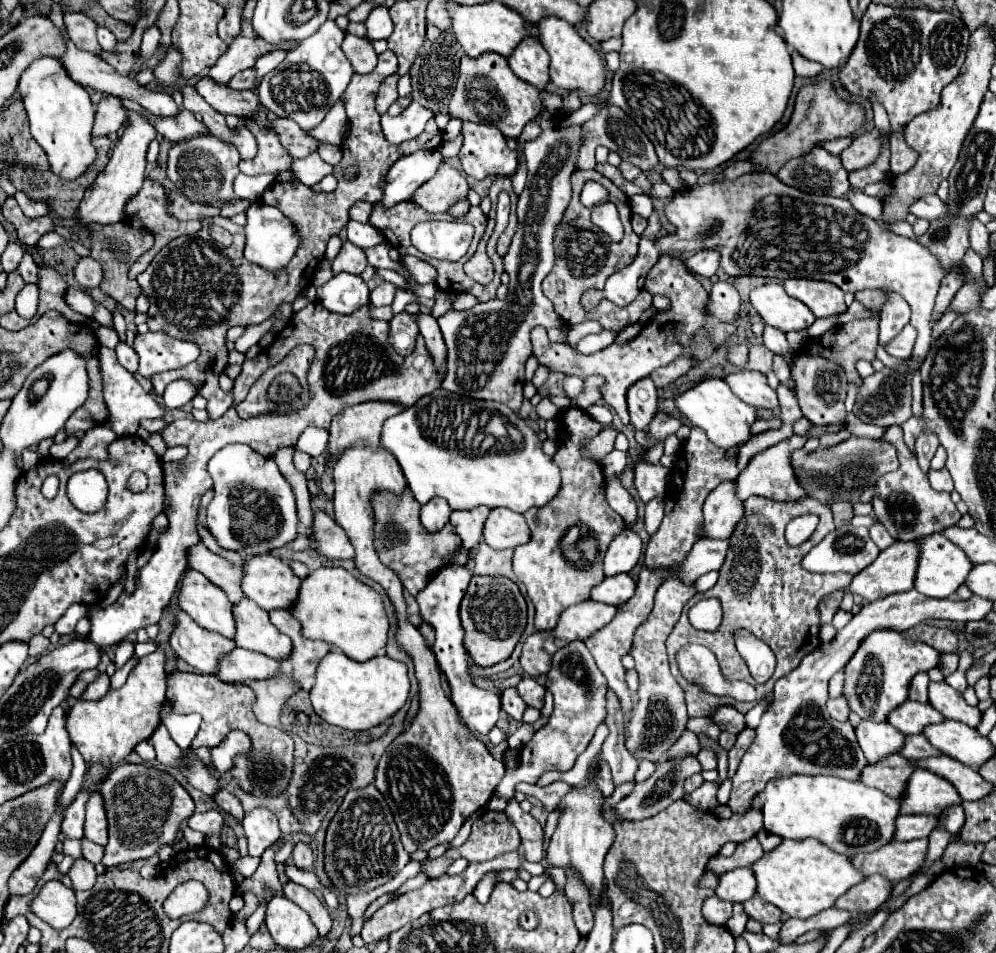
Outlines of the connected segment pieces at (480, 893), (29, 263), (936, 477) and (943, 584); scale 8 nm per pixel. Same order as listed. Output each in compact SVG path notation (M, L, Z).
M498 871L496 873L492 873L492 875L484 875L484 879L476 885L476 891L474 891L474 897L478 899L478 901L488 901L488 895L492 893L492 889L494 889L494 885L498 883Z
M26 251L24 253L24 257L22 257L22 261L20 261L20 265L18 265L18 269L16 269L20 275L22 275L22 279L26 281L26 283L36 283L38 279L38 267L36 267L36 263L34 263L34 259L32 259L32 255Z
M940 469L940 471L930 471L928 473L928 479L930 479L930 485L936 489L936 491L954 491L954 485L952 485L952 477L946 469Z
M932 533L932 535L922 535L916 539L920 547L920 559L918 559L918 571L916 571L916 581L914 589L920 591L926 597L950 597L966 579L968 571L972 569L972 561L964 555L960 547L950 543L942 533Z

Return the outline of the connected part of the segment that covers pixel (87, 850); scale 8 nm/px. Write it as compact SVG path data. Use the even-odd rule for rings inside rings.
M82 839L82 857L84 859L88 859L90 863L96 865L96 863L100 863L102 855L104 855L104 847L102 845L96 845L96 843L88 841L88 839Z

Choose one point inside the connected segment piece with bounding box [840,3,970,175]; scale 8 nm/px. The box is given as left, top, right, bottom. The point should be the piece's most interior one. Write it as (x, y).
(905, 56)

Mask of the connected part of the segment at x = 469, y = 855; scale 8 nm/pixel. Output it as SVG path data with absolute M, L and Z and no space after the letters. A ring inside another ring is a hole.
M484 811L472 825L472 833L462 847L456 849L458 857L468 861L488 861L496 855L518 851L518 829L506 819L504 813Z

